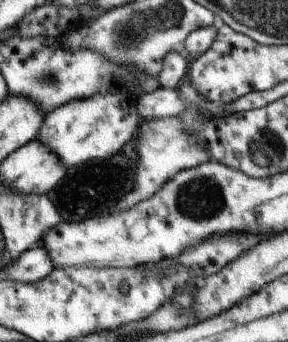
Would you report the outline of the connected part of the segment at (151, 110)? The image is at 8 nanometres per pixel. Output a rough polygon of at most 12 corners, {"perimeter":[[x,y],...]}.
{"perimeter":[[159,86],[134,100],[142,120],[181,116],[177,89]]}

